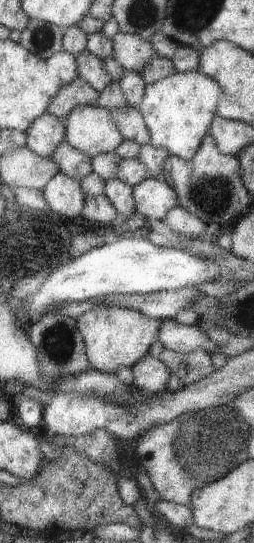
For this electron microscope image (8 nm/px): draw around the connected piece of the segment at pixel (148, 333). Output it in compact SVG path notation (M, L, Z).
M97 306L75 320L92 369L109 374L116 374L121 368L132 369L137 366L139 360L147 356L151 344L159 340L158 333L162 322L151 320L139 310L117 306Z

